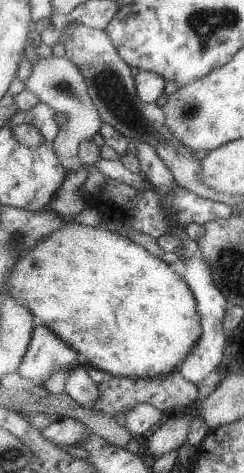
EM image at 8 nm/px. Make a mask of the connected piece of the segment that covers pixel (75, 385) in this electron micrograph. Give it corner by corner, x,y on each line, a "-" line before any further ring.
85,364
82,367
66,373
68,378
66,379
65,392
71,395
81,407
95,410
97,401
101,399
101,389
99,389
99,384
89,377
89,366

